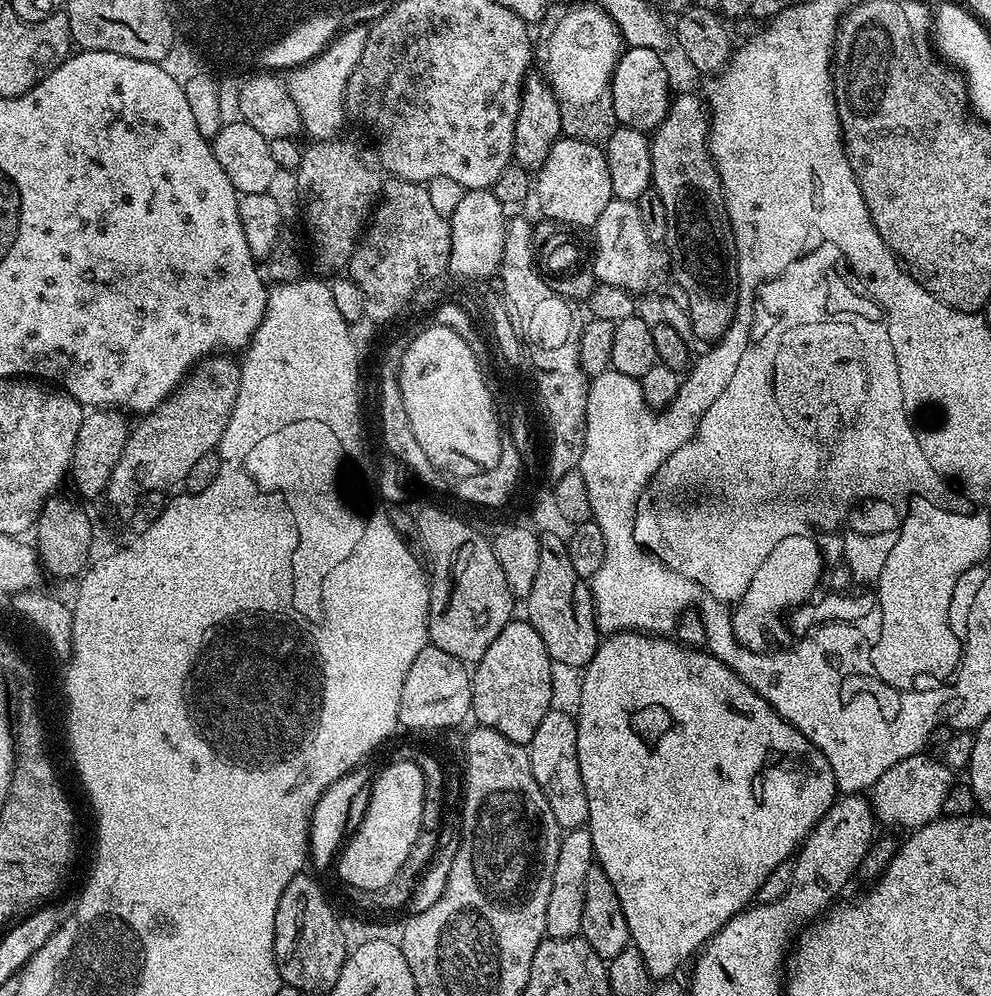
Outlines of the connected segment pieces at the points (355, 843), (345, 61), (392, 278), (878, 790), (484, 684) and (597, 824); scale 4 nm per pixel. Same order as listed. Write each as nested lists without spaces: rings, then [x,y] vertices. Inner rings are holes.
[[[396,764],[394,768],[388,768],[388,774],[384,775],[380,780],[375,782],[376,793],[374,798],[366,800],[368,809],[364,812],[364,817],[360,820],[360,825],[347,837],[346,843],[343,845],[342,851],[339,853],[338,859],[344,863],[344,876],[348,876],[348,880],[352,880],[352,884],[360,884],[364,888],[377,888],[383,886],[389,881],[394,873],[400,869],[400,859],[408,852],[409,844],[412,844],[412,839],[416,836],[416,820],[420,820],[420,806],[422,804],[422,777],[420,772],[416,772],[416,768],[412,768],[412,764]]]
[[[363,24],[346,28],[332,36],[327,48],[324,48],[312,60],[305,61],[287,73],[286,83],[290,98],[294,98],[294,106],[298,106],[300,127],[305,133],[312,135],[313,141],[335,140],[341,135],[340,127],[346,121],[344,95],[350,82],[350,74],[354,74],[354,66],[362,58],[362,50],[366,50],[368,28]]]
[[[395,178],[383,181],[382,195],[349,261],[349,268],[373,300],[370,303],[373,313],[388,316],[400,308],[405,296],[420,280],[440,272],[450,252],[448,222],[449,217],[434,210],[425,185]]]
[[[923,752],[902,759],[878,778],[878,782],[870,790],[870,799],[873,813],[881,825],[898,825],[912,832],[940,818],[942,805],[946,802],[946,795],[952,789],[956,778],[944,761],[928,755]]]
[[[527,619],[509,620],[502,634],[498,634],[498,638],[490,642],[490,650],[482,654],[471,673],[474,716],[482,716],[483,724],[488,718],[496,720],[498,714],[512,714],[512,726],[516,728],[512,732],[512,741],[525,746],[531,745],[542,718],[546,718],[546,714],[553,707],[552,671],[552,659],[542,638],[538,638],[538,630],[534,630],[534,626]],[[494,704],[498,704],[498,708],[494,708]]]
[[[614,632],[601,639],[600,649],[588,663],[584,681],[580,684],[580,709],[575,709],[578,770],[582,770],[582,786],[586,786],[588,803],[587,830],[594,842],[595,863],[610,878],[626,914],[626,926],[632,935],[630,944],[642,954],[646,970],[654,978],[668,978],[676,964],[693,959],[712,935],[730,918],[743,912],[757,899],[760,887],[772,876],[772,871],[791,857],[812,833],[814,826],[827,814],[838,799],[834,770],[830,762],[790,722],[786,722],[730,666],[707,650],[699,652],[684,644],[675,644],[664,634],[647,632]]]

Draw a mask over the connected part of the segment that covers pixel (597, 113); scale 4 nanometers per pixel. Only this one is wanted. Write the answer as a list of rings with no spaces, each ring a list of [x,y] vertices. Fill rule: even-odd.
[[[553,3],[538,25],[540,37],[534,40],[534,60],[558,98],[561,133],[569,140],[603,146],[618,126],[612,105],[612,75],[622,55],[622,39],[614,21],[592,4],[563,8]]]

